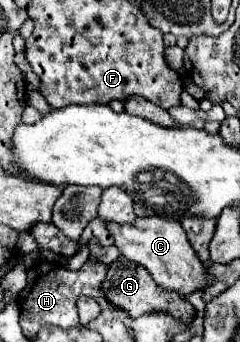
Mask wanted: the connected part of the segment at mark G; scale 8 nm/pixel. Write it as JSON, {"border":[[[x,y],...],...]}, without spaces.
{"border":[[[118,257],[110,267],[108,267],[108,275],[104,279],[104,295],[110,303],[122,307],[124,311],[128,311],[132,317],[138,317],[138,315],[144,315],[148,311],[166,311],[174,317],[180,317],[184,323],[190,323],[192,317],[194,317],[194,307],[190,303],[186,303],[182,299],[182,295],[174,293],[174,291],[166,291],[164,287],[158,287],[152,279],[152,275],[142,267],[142,265],[136,265],[132,261],[128,261],[126,257]]]}

